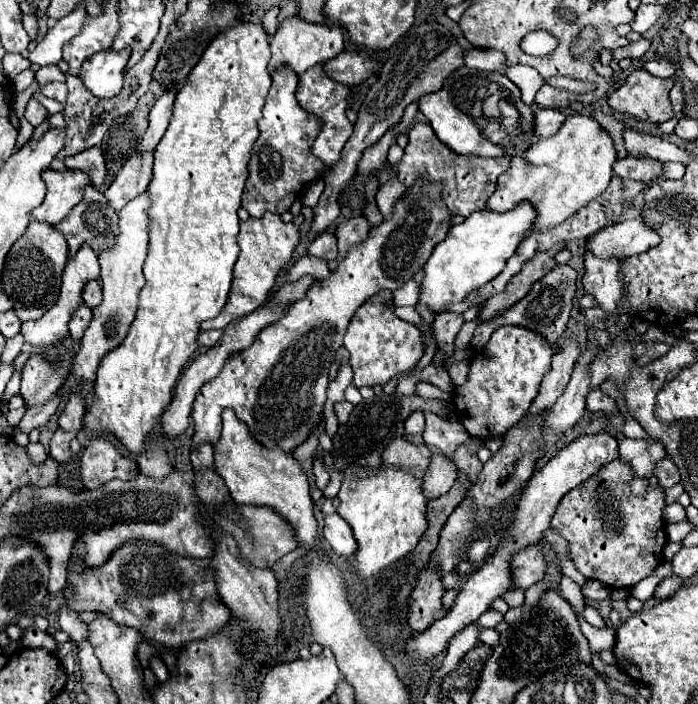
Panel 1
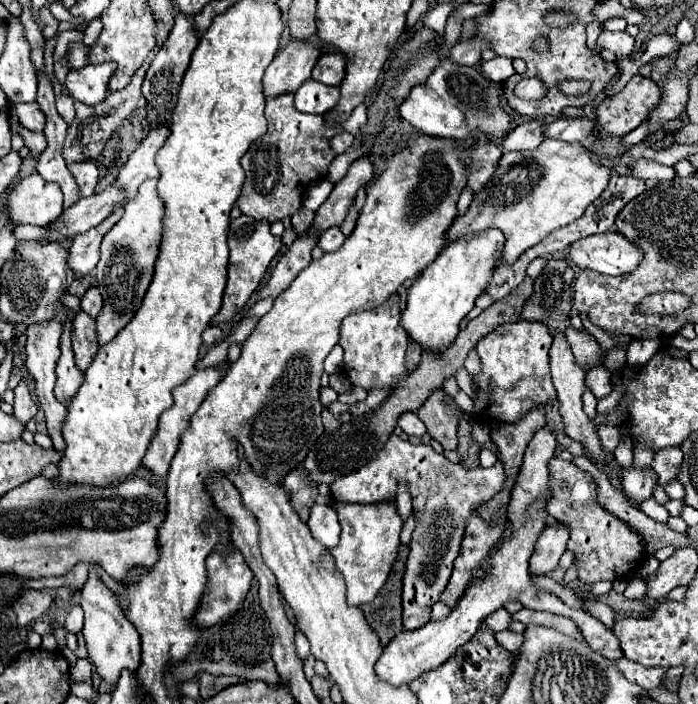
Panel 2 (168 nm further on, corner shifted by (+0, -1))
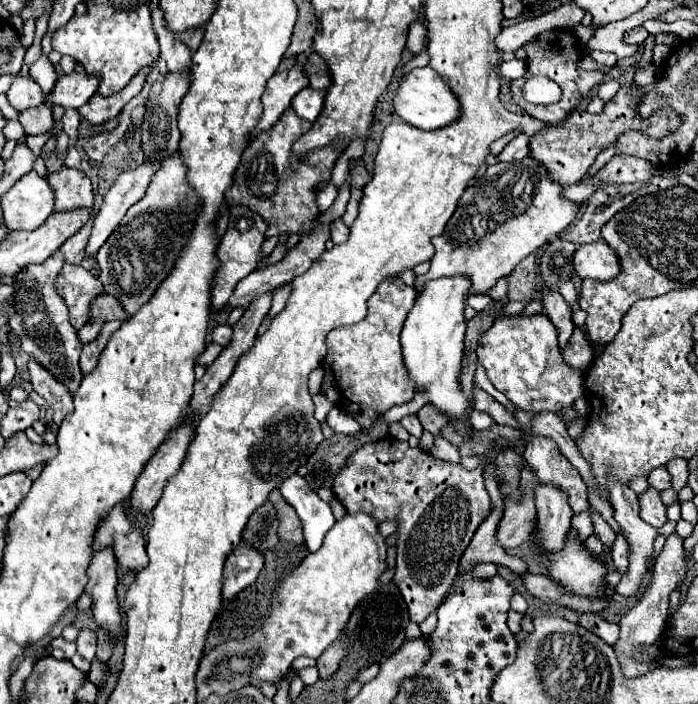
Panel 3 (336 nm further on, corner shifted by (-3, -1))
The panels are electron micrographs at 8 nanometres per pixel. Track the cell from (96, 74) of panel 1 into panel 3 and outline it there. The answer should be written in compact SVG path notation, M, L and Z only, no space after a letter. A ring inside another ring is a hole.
M70 73L58 77L56 87L52 89L48 101L52 105L62 105L64 109L68 107L82 107L92 99L92 95L100 87L100 75L94 73Z

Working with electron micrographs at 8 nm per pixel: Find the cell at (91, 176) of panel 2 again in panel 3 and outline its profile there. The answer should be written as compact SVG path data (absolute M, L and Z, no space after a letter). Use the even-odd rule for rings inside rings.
M62 167L60 171L48 175L48 183L56 193L56 207L54 211L76 209L76 207L92 207L94 193L92 183L86 173L78 169Z

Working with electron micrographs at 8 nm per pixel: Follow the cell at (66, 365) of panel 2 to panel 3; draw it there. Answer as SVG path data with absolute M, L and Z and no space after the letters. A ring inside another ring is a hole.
M56 251L44 263L28 265L18 275L14 275L16 315L12 317L12 321L8 321L8 327L18 335L20 345L28 355L36 357L36 361L42 363L58 381L62 381L70 393L76 393L82 381L82 373L78 367L82 343L78 339L76 329L70 323L70 311L54 285L62 267L64 267L64 255L62 251Z

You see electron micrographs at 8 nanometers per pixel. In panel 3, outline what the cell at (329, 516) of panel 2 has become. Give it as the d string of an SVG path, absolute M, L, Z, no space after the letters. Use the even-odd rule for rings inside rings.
M300 475L288 477L280 485L282 497L296 509L298 517L302 519L304 525L304 537L306 537L306 547L308 551L318 551L322 547L324 535L332 529L336 523L334 513L328 503L324 503L302 479Z

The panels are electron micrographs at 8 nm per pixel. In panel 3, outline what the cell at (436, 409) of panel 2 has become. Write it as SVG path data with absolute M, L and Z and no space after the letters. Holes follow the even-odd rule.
M424 405L416 415L418 415L422 427L426 431L430 431L434 437L438 437L442 427L448 423L448 417L444 413L440 413L440 409L436 409L434 405Z

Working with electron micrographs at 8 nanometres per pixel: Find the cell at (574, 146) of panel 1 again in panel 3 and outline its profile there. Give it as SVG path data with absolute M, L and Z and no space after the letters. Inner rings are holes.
M524 157L524 161L516 161L516 163L498 161L496 165L490 165L486 173L478 177L474 185L470 185L464 191L464 195L458 201L458 209L448 221L444 233L432 239L436 247L436 253L430 261L432 267L424 277L416 277L416 291L420 291L426 281L438 279L444 275L468 275L472 281L472 293L484 293L490 287L494 287L496 281L500 277L510 275L512 269L524 257L528 257L532 251L536 251L544 243L556 239L576 219L582 203L562 197L562 191L564 187L556 185L556 181L548 177L548 171L544 169L544 165L540 165L540 161L532 161L532 157Z

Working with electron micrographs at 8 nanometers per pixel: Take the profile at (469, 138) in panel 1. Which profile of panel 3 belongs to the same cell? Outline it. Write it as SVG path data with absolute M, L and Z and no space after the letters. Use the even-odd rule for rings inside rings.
M418 67L412 73L408 73L394 97L394 107L396 113L410 125L424 129L424 131L434 131L434 129L442 129L454 121L460 119L462 107L460 101L456 97L456 93L450 91L450 85L444 77L440 77L432 67Z

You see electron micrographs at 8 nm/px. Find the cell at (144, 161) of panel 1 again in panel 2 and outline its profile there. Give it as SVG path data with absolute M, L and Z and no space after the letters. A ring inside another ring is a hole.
M109 185L101 193L95 193L91 197L83 197L81 201L75 201L71 207L63 209L61 217L57 217L49 225L47 237L41 241L43 243L69 241L75 235L89 231L91 227L99 225L105 217L109 217L109 213L113 211L113 205L117 201L121 201L121 193L117 193L117 189L113 189L113 185Z

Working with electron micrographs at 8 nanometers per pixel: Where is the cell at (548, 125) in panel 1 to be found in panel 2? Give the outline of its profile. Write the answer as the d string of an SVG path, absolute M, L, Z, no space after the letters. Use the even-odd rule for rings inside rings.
M527 121L511 129L505 137L503 151L525 151L525 149L537 149L543 139L541 139L541 125L543 121Z

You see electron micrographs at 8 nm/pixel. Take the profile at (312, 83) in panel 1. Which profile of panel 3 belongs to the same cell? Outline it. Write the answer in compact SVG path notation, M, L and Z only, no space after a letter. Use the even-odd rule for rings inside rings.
M306 87L302 89L294 101L292 101L292 109L302 117L302 119L308 119L308 121L316 121L316 117L322 113L324 109L324 97L326 97L326 91L318 91L318 89L312 89L312 87Z

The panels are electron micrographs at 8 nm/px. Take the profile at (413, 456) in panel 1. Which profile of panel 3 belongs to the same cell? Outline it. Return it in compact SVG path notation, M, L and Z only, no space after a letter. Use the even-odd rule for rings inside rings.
M386 437L374 445L360 447L348 461L348 465L338 473L332 487L338 501L346 507L348 513L368 513L374 519L388 521L398 519L398 557L396 557L396 571L394 583L398 585L410 613L410 621L422 623L432 611L440 607L452 581L458 575L458 565L464 549L468 547L474 531L490 513L490 495L484 487L482 469L464 469L458 463L448 463L434 457L420 447L414 449L408 441L398 441L394 437Z

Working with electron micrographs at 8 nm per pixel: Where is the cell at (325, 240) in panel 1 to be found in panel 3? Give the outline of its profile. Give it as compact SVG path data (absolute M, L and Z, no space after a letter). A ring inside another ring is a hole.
M342 219L332 221L330 231L332 231L332 241L334 241L334 243L344 243L344 241L348 239L348 235L350 235L350 229L342 223Z

